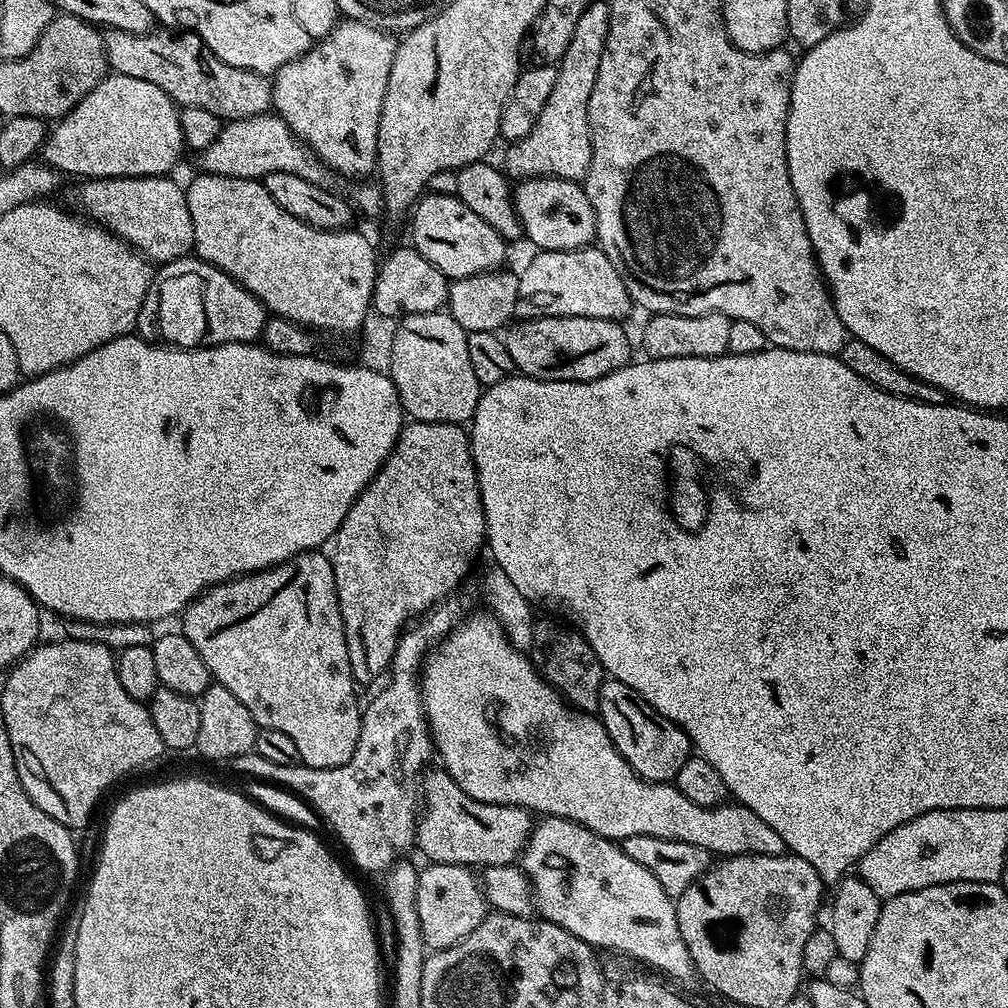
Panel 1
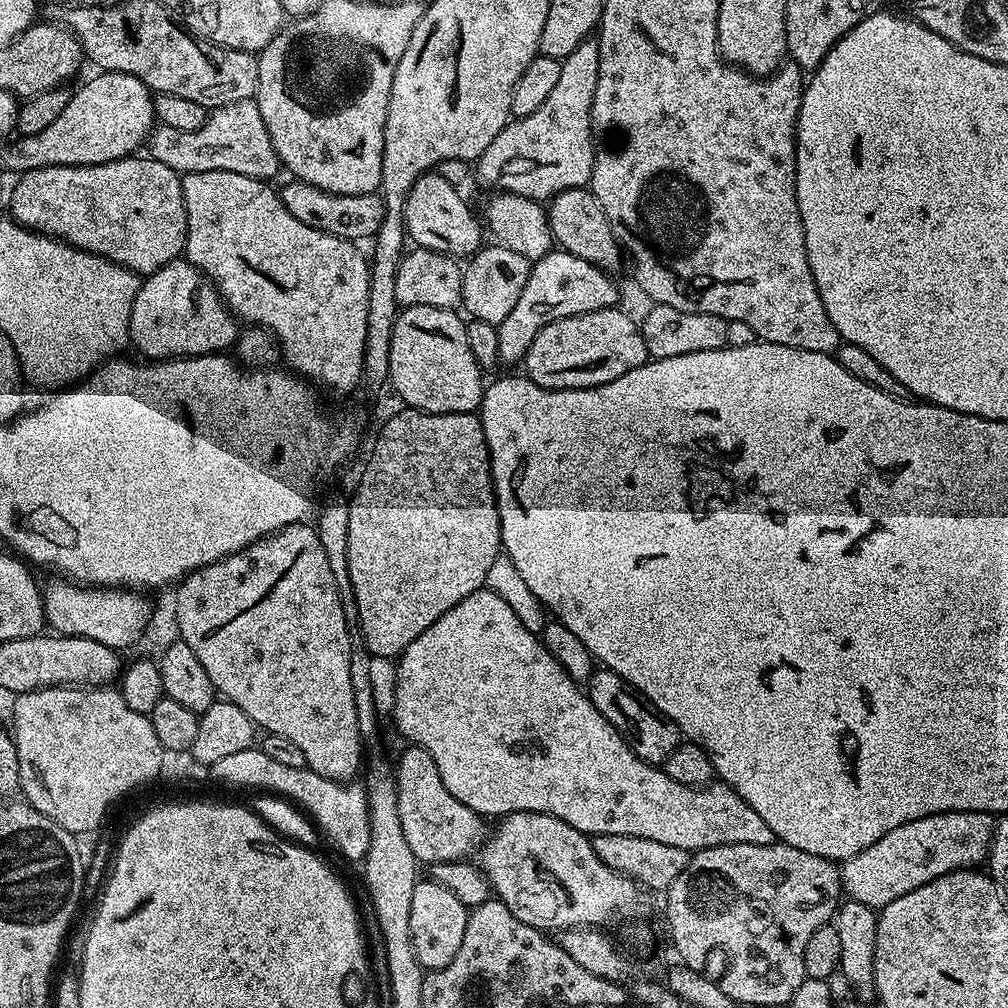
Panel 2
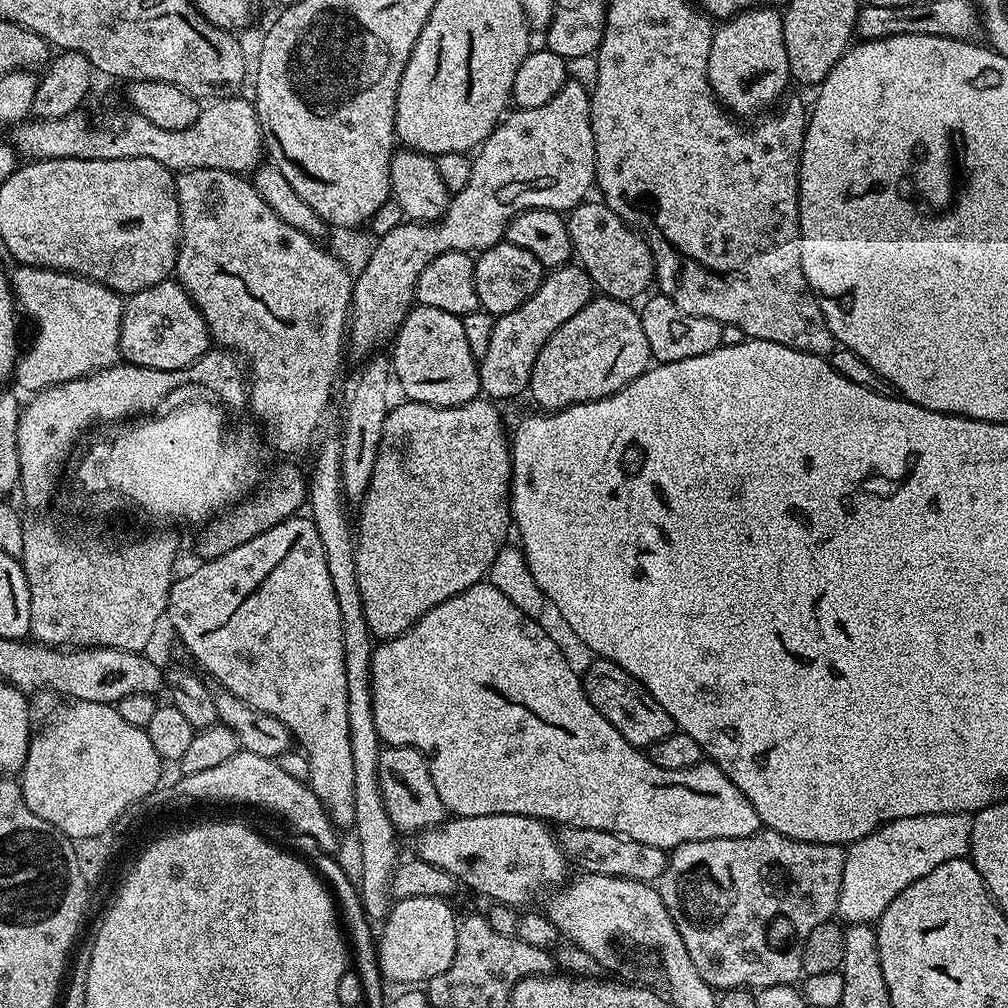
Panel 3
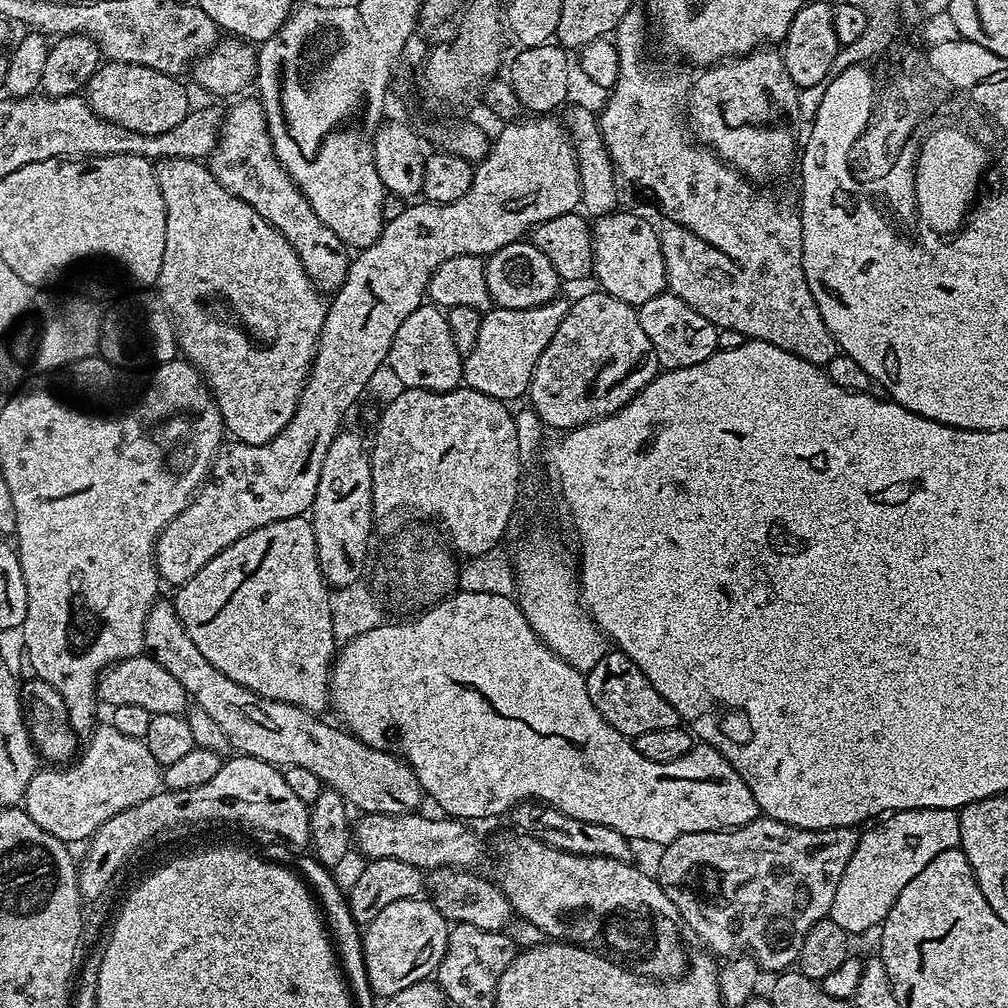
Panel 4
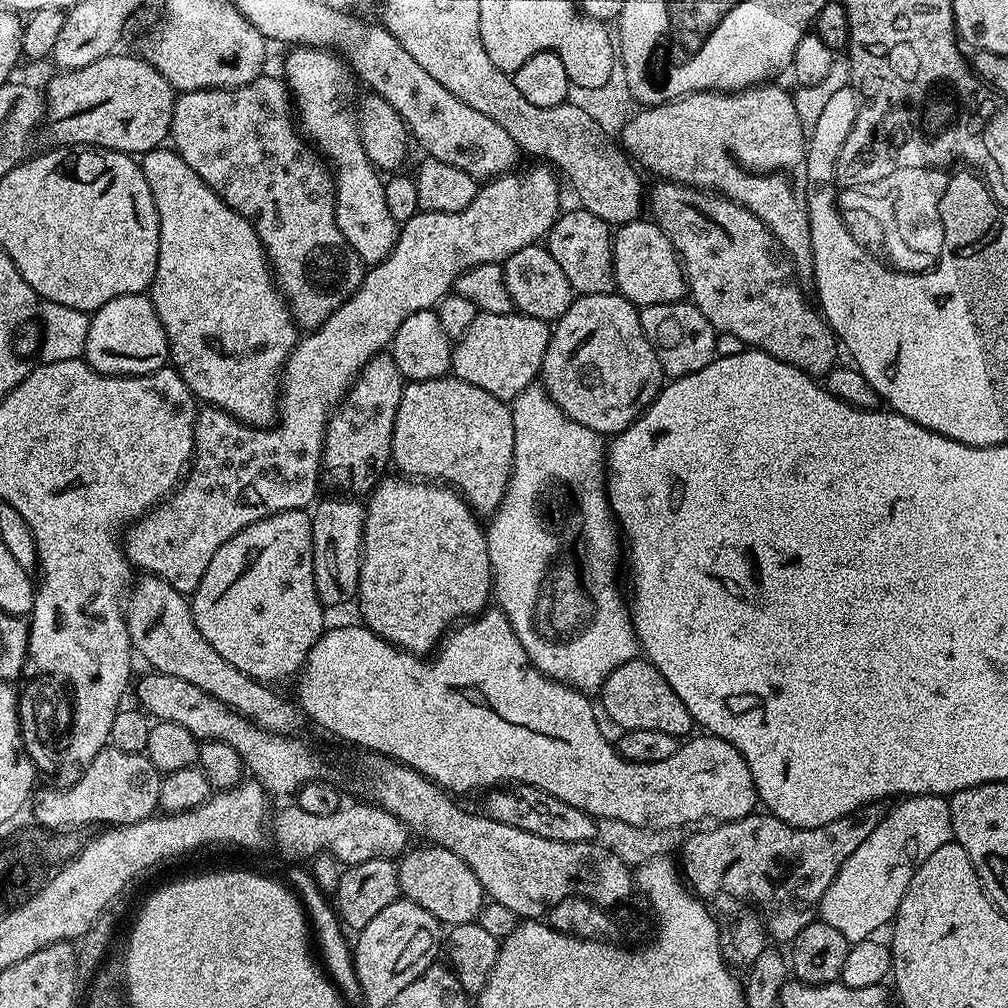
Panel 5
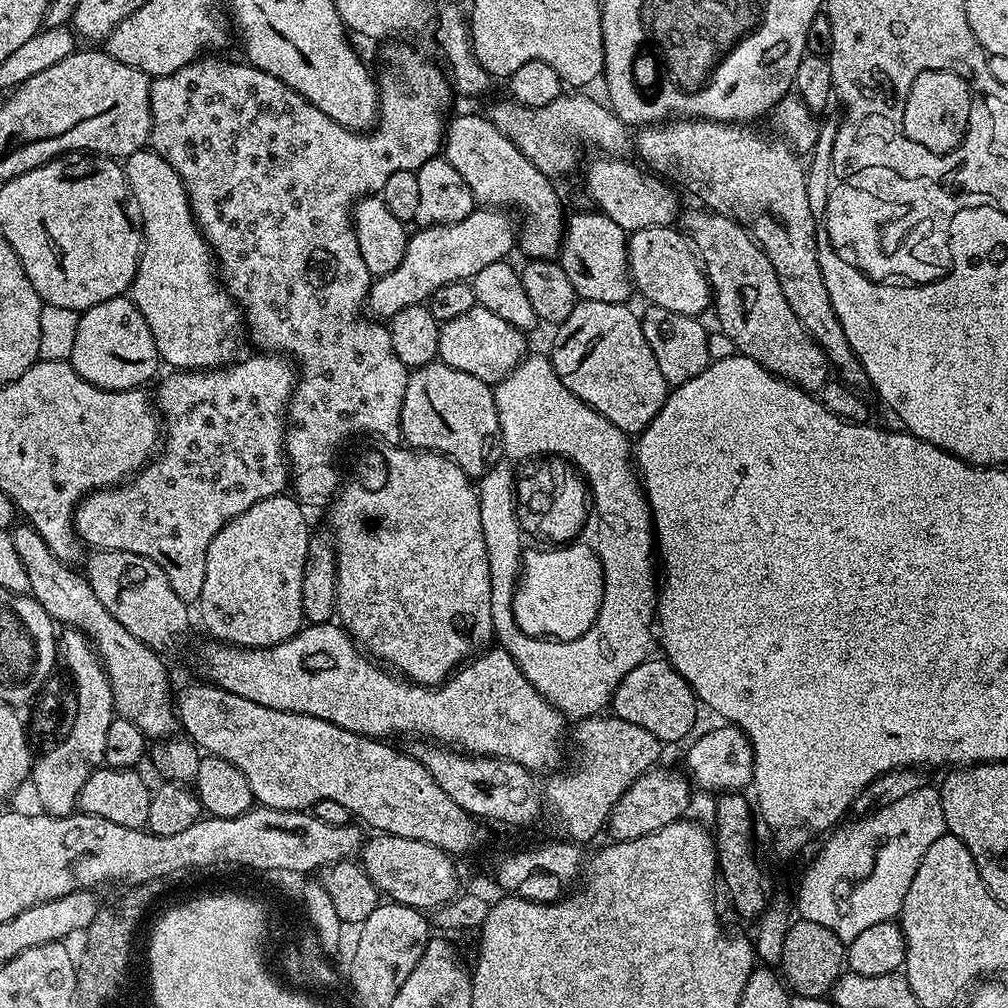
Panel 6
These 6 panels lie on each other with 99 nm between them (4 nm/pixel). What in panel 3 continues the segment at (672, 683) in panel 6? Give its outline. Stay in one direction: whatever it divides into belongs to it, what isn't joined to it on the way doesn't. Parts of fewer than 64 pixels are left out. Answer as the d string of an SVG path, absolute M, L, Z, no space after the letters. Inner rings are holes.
M603 658L593 660L596 661L582 672L586 698L604 715L606 722L610 722L610 726L614 726L614 730L618 730L618 734L626 738L626 742L630 742L635 748L647 750L671 732L677 731L670 714L666 714L666 710L658 706L646 686L635 680L621 664Z

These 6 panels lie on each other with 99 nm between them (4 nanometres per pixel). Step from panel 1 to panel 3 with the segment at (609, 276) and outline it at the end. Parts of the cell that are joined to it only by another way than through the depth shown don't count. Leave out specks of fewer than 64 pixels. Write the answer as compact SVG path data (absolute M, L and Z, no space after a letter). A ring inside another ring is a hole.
M565 266L551 269L540 283L540 289L526 298L522 306L510 310L505 316L495 317L496 325L490 334L486 354L478 362L480 390L493 401L508 400L527 389L532 377L532 367L542 350L556 331L559 330L582 306L593 299L594 285L584 269L579 266Z

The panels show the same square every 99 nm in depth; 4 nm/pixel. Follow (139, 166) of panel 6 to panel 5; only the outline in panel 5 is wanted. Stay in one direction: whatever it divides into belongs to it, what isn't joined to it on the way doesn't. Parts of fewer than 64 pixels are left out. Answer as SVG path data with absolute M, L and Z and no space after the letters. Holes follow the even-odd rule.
M161 146L143 153L139 165L144 171L146 182L150 186L150 194L154 194L154 206L158 210L160 253L158 254L156 273L152 279L150 299L162 326L166 330L171 367L175 368L178 375L184 379L186 386L190 386L190 390L197 401L214 408L223 408L225 412L231 413L236 420L249 424L251 428L267 429L270 424L268 416L275 417L278 412L276 405L278 385L284 370L284 364L292 353L292 349L298 343L298 335L296 336L298 325L292 318L292 311L288 309L288 302L284 299L283 292L276 286L262 242L258 238L252 223L245 216L236 213L230 206L226 206L224 199L216 195L216 191L209 184L202 182L202 178L198 178L198 174L194 174L194 170L190 170L190 166L186 166L186 162L182 162L182 158L171 147Z

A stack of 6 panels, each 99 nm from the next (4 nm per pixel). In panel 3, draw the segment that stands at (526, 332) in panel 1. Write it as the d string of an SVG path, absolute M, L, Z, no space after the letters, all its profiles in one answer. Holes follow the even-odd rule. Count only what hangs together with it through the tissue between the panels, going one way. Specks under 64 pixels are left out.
M600 294L589 300L574 318L570 318L559 328L542 346L538 358L532 367L532 377L527 391L532 392L535 407L548 412L559 412L562 408L569 408L582 402L601 400L618 390L622 390L634 378L648 371L653 363L652 351L646 342L646 334L642 330L640 313L631 303L622 300L611 300L609 296Z

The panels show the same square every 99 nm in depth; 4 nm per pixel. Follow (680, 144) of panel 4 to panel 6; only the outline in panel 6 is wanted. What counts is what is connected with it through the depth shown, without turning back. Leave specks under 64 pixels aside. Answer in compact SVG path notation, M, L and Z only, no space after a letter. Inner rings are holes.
M699 211L686 213L682 228L704 269L708 285L712 287L714 312L716 308L716 320L720 323L717 324L719 331L725 332L734 341L739 355L758 362L758 366L762 366L767 372L780 376L790 384L796 384L806 392L819 393L821 386L830 379L828 355L822 350L822 346L818 346L818 342L814 342L802 322L798 322L794 310L790 310L790 302L786 302L786 294L782 294L782 286L770 258L766 258L760 245L737 220L719 216L716 212Z

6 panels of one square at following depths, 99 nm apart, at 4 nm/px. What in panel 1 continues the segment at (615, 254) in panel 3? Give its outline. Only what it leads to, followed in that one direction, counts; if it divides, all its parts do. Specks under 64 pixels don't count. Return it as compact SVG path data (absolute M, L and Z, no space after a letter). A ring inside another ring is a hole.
M529 176L515 185L512 200L516 204L516 213L520 216L523 235L528 236L537 249L546 252L573 252L576 248L589 247L596 240L596 219L586 198L583 187L575 180L563 180L557 176Z

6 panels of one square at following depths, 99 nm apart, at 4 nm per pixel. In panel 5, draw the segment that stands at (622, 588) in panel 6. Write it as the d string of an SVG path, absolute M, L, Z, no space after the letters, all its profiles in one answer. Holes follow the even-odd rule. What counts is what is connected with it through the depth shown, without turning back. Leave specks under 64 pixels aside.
M543 387L527 388L511 401L510 407L514 422L512 473L508 475L508 485L499 508L491 513L492 525L487 525L486 528L494 604L506 614L514 634L518 634L518 642L522 642L522 650L526 650L530 662L539 672L558 681L559 684L571 684L580 692L592 694L599 689L613 670L637 659L641 651L625 593L623 596L620 589L622 533L616 523L616 517L612 515L612 507L608 505L606 442L601 433L570 419L552 401L552 397L544 391ZM548 478L564 478L572 482L582 496L582 506L586 514L584 536L586 536L586 550L590 552L588 580L590 580L590 590L594 592L594 598L598 602L596 632L584 634L580 640L564 646L546 644L536 638L530 638L528 634L528 610L534 604L536 586L546 566L546 560L554 550L552 538L544 534L534 514L536 492L546 484Z

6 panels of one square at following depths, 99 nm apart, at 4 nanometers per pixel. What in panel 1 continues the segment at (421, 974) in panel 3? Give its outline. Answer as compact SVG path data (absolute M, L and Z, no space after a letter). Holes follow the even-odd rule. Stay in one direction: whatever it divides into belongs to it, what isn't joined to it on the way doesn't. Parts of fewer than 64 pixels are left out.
M434 864L421 867L416 887L416 913L422 922L422 938L429 949L449 948L484 921L490 909L480 886L477 873L462 864Z

